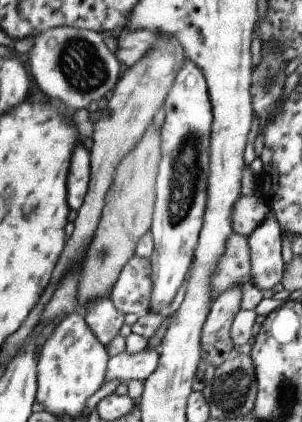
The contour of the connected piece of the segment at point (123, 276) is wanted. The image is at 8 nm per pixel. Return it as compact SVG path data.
M133 254L121 268L114 281L109 299L121 315L136 314L138 317L149 312L152 292L151 262Z

